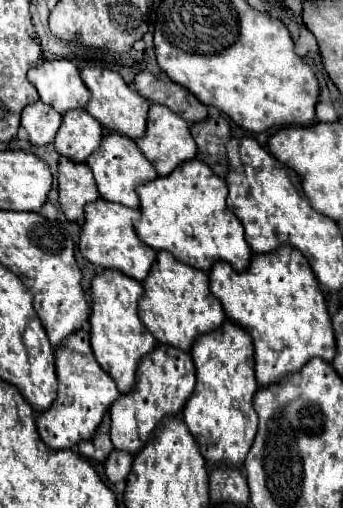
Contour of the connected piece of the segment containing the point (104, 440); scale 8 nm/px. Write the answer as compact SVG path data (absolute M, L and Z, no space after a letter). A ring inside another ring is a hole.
M106 414L104 416L104 420L102 420L102 424L98 426L98 430L96 430L96 434L92 436L92 446L94 446L94 452L92 452L92 460L96 460L96 462L104 462L106 460L106 456L112 452L112 442L110 442L110 416Z

